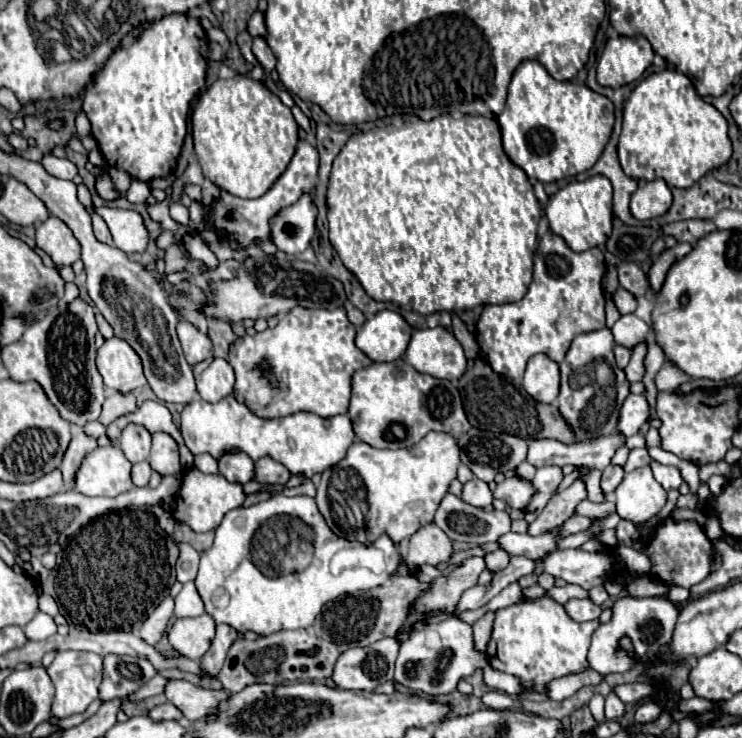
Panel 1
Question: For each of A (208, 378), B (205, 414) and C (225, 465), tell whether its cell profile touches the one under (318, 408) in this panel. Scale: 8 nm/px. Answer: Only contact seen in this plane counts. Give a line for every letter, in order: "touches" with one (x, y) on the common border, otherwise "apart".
A: touches (233, 374)
B: touches (285, 415)
C: apart

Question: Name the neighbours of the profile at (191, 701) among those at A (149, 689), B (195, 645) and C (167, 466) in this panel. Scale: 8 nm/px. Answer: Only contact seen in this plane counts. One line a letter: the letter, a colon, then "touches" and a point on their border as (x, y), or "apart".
A: touches (166, 686)
B: apart
C: apart

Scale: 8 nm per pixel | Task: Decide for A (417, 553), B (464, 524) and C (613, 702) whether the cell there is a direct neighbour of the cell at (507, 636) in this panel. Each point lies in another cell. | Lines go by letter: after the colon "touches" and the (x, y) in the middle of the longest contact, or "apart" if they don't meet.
A: apart
B: apart
C: apart

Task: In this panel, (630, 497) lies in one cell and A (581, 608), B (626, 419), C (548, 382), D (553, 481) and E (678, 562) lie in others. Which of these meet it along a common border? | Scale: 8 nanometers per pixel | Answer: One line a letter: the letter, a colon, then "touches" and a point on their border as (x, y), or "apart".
A: apart
B: apart
C: apart
D: apart
E: touches (629, 521)

